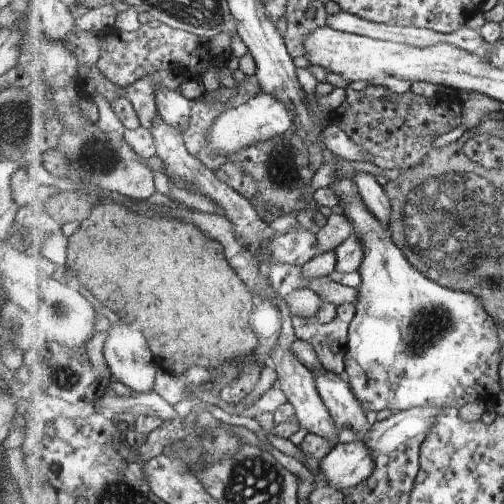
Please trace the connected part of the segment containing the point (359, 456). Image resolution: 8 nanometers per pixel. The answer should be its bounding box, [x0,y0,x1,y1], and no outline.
[319,440,375,491]

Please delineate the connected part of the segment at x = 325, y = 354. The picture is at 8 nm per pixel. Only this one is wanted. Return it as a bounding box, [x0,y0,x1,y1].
[294,303,356,374]

